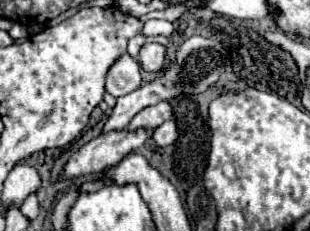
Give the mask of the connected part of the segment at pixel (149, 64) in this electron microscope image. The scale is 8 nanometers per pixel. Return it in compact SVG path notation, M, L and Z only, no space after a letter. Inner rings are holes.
M148 42L140 48L140 54L138 54L138 64L142 70L146 72L158 72L162 70L164 66L164 56L166 56L166 48L162 44L154 44L154 42Z

